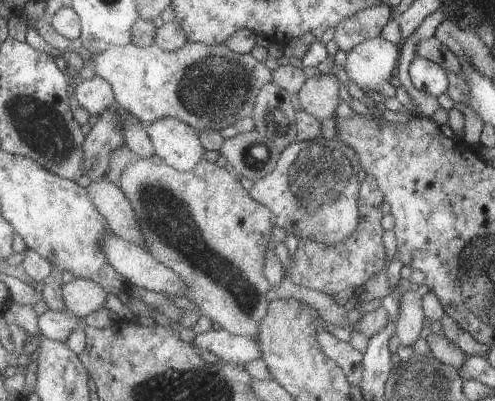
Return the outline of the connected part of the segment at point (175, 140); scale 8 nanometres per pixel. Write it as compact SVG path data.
M160 118L147 124L145 129L156 154L177 170L193 170L204 157L206 150L201 144L199 132L178 118Z

